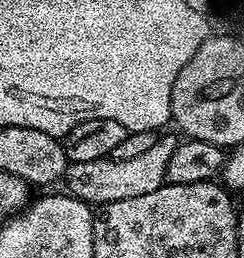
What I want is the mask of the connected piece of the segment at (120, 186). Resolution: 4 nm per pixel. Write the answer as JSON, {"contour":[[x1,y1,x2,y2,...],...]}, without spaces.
{"contour":[[160,135,154,146,150,147,145,154,134,156,132,159,117,161,108,158,97,162,68,164,65,177,66,191,92,206,102,206,109,202,125,202,125,198,137,198,140,194,149,194,167,183,169,158,173,158,176,147,177,140,171,136]]}

